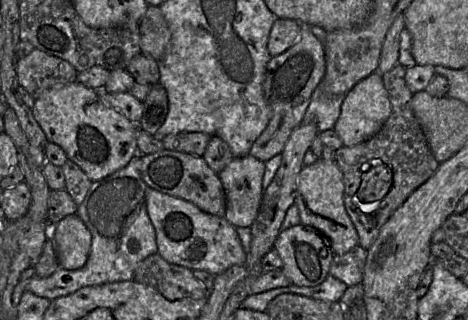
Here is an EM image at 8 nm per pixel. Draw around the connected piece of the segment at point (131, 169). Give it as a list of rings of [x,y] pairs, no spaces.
[[[137,150],[136,154],[131,159],[131,161],[128,163],[127,166],[117,170],[116,172],[105,177],[102,180],[93,182],[91,188],[89,189],[89,191],[87,192],[87,194],[83,200],[83,202],[79,205],[76,214],[77,214],[77,216],[79,216],[82,219],[82,221],[84,222],[86,227],[91,232],[91,236],[92,236],[90,254],[89,254],[86,264],[82,268],[77,269],[77,270],[67,270],[67,269],[60,267],[51,276],[46,277],[46,278],[40,278],[38,276],[34,275],[27,284],[27,291],[32,292],[33,294],[35,294],[39,297],[44,297],[49,300],[53,300],[53,299],[56,299],[61,296],[66,296],[66,295],[72,294],[72,293],[76,292],[77,290],[79,290],[83,287],[86,287],[86,286],[95,286],[95,285],[101,285],[101,284],[119,282],[119,281],[129,281],[134,278],[134,273],[135,273],[135,270],[136,270],[137,266],[139,265],[139,263],[141,261],[143,261],[145,258],[147,258],[148,256],[157,253],[158,248],[157,248],[157,242],[156,242],[156,233],[155,233],[153,224],[149,218],[149,215],[147,213],[147,207],[146,207],[146,201],[145,201],[146,190],[147,190],[147,188],[150,188],[150,187],[148,187],[147,184],[144,182],[144,180],[142,179],[142,176],[141,176],[141,173],[140,173],[139,160],[142,156],[145,156],[145,155],[142,155]]]

